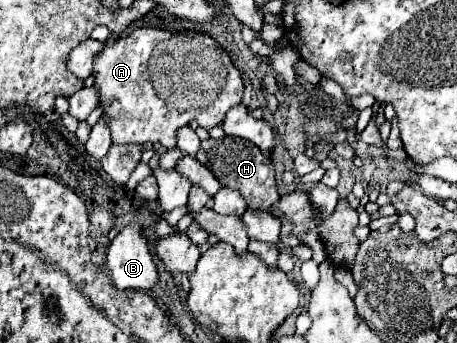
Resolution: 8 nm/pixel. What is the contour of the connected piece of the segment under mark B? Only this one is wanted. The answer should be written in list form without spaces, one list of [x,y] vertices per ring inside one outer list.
[[[128,223],[108,247],[108,269],[118,289],[150,289],[158,271],[142,227]]]

